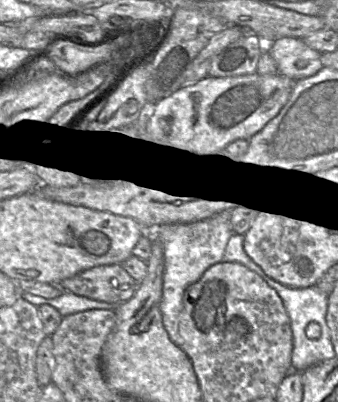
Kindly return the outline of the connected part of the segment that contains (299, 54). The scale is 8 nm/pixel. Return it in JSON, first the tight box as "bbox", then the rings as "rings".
{"bbox":[264,37,322,81],"rings":[[[282,37],[264,45],[276,63],[278,73],[294,81],[316,74],[322,69],[320,52],[307,46],[301,38]]]}

